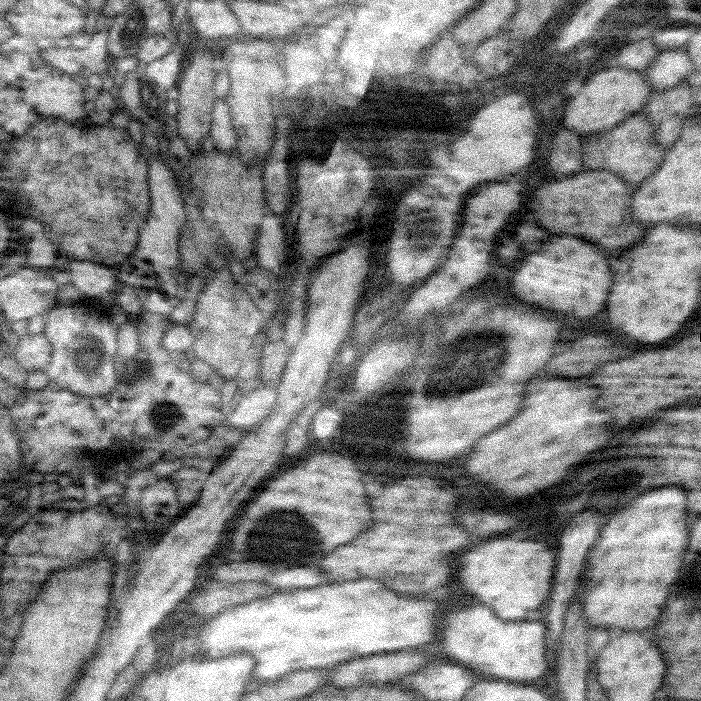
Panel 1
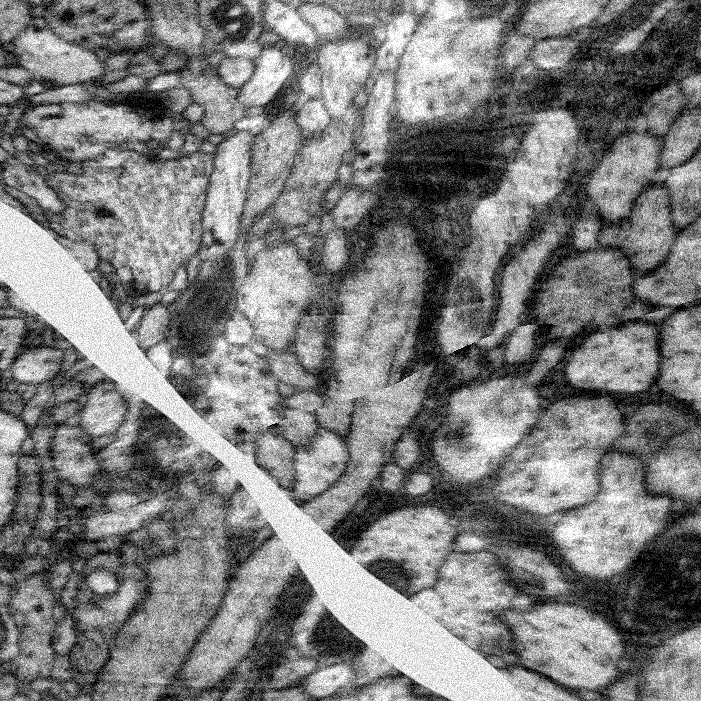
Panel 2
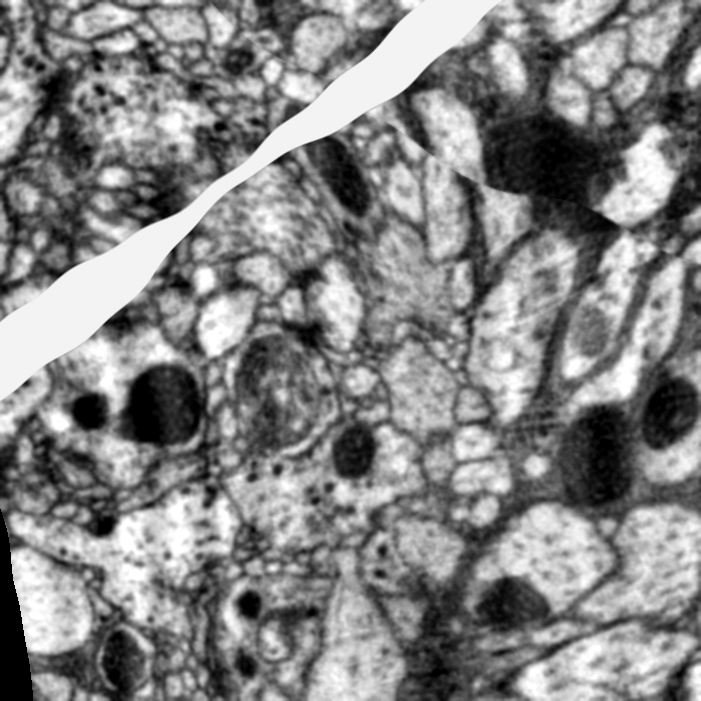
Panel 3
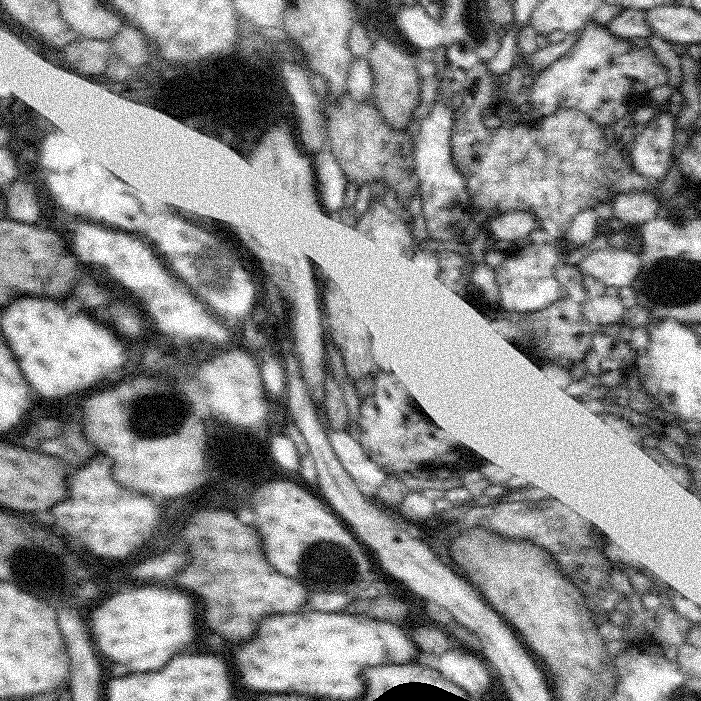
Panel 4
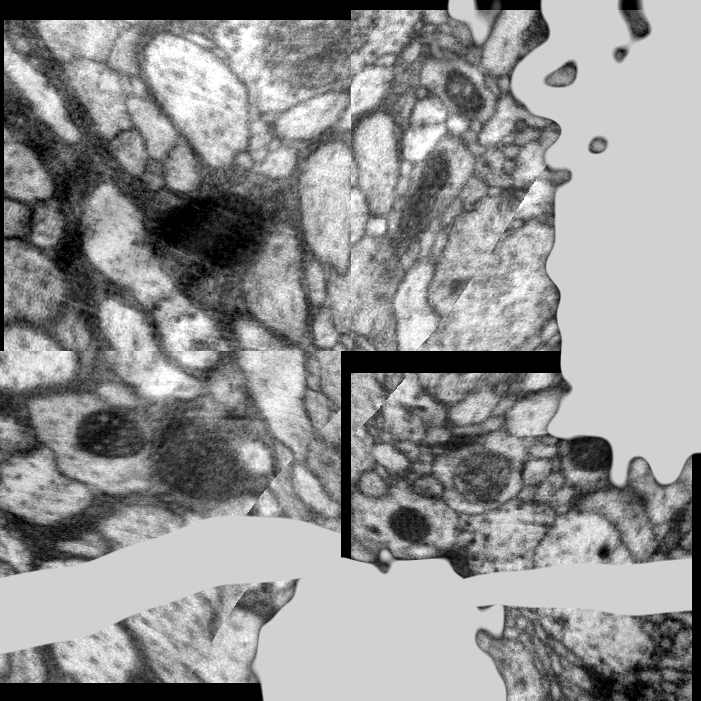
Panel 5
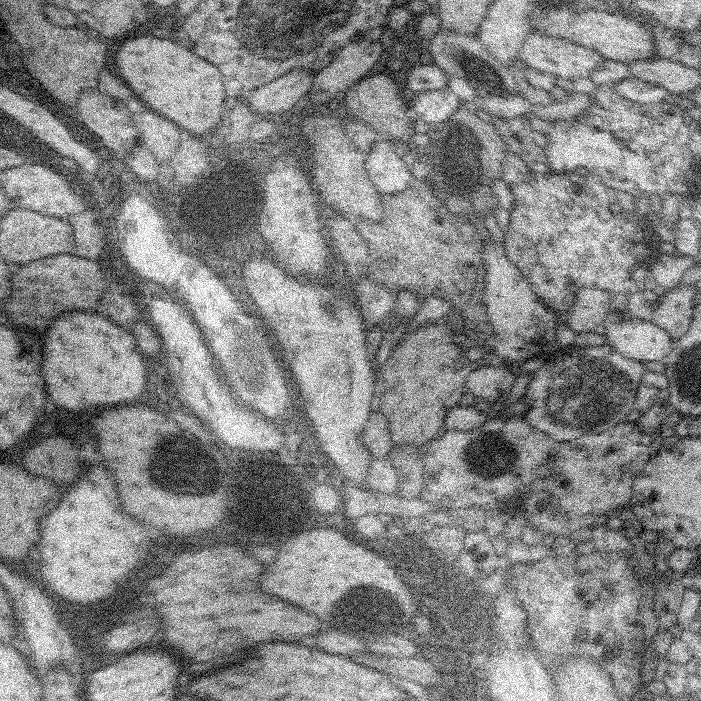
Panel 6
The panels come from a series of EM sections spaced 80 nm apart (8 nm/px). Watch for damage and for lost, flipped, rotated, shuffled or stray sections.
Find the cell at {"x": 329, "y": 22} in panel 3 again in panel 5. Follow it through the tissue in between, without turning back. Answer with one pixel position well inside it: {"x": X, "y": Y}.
{"x": 373, "y": 139}

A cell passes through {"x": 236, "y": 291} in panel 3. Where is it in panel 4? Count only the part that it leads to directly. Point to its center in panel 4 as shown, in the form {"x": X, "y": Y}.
{"x": 613, "y": 267}

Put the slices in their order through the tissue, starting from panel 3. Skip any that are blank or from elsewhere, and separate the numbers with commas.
3, 6, 5, 1, 4, 2

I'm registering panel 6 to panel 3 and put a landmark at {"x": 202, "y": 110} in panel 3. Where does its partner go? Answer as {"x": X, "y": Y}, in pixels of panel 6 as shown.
{"x": 563, "y": 146}

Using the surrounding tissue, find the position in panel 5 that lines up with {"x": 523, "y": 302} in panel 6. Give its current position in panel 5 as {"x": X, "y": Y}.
{"x": 407, "y": 393}

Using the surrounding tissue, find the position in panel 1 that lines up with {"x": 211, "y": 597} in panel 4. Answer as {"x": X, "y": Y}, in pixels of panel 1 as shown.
{"x": 425, "y": 561}

